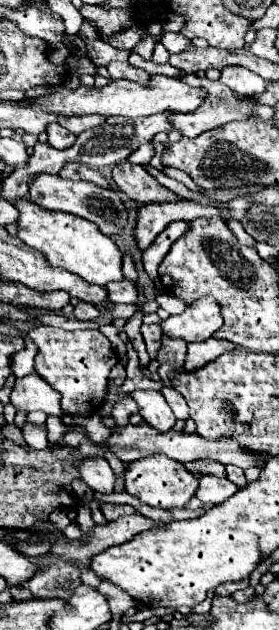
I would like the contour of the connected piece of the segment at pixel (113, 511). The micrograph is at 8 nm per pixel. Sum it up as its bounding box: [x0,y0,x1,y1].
[101,503,135,521]

